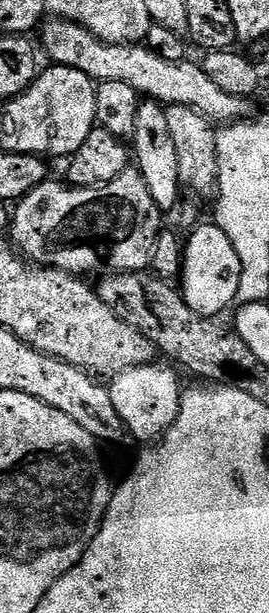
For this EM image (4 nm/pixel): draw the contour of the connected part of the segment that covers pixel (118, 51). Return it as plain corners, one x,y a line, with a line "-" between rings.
56,17
42,22
40,35
40,50
49,54
50,64
79,69
79,73
87,73
87,77
91,77
98,84
122,82
146,100
170,107
195,109
195,113
199,113
214,125
239,123
252,116
249,115
253,111
252,102
243,97
231,97
229,93
223,93
223,89
216,88
200,62
163,61
163,57
155,57
155,53
151,53
144,45
105,43
102,39
96,39
86,27

